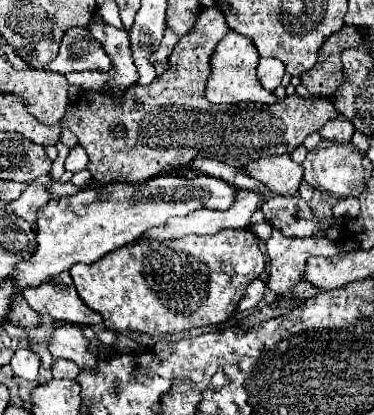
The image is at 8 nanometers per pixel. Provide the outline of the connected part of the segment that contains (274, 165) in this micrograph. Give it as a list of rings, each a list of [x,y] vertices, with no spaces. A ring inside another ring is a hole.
[[[290,155],[256,159],[244,167],[244,171],[262,181],[276,195],[296,195],[302,181],[302,165],[294,163]]]

